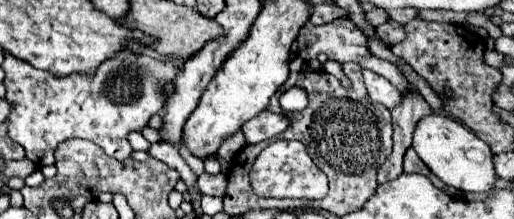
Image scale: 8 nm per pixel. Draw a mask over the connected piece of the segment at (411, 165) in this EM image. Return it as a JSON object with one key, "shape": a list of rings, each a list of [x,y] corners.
{"shape":[[[408,150],[406,156],[404,156],[404,172],[406,172],[406,174],[422,174],[422,176],[426,176],[432,184],[434,184],[434,180],[436,180],[436,178],[430,174],[430,170],[420,162],[420,158],[416,156],[414,150]]]}

